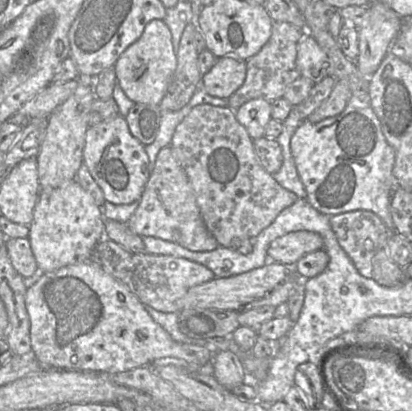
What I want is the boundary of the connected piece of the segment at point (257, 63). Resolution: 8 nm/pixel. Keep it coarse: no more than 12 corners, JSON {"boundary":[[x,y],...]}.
{"boundary":[[274,22],[246,61],[245,81],[228,99],[236,111],[273,102],[301,77],[297,48],[306,33]]}

